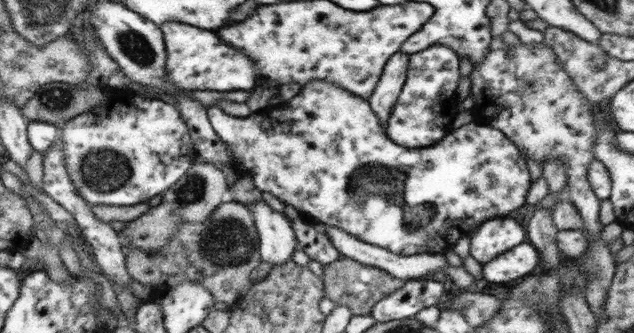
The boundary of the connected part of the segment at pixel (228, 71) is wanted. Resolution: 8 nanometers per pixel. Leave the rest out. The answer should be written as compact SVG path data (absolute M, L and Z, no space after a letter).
M167 22L162 29L167 59L168 80L182 91L249 91L263 81L254 59L225 43L215 31L179 22Z

